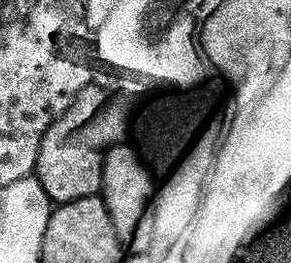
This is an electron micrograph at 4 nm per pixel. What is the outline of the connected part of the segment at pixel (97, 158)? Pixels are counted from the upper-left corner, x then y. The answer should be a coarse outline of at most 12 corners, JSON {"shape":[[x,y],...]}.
{"shape":[[91,82],[44,134],[33,175],[55,205],[102,191],[108,92]]}

